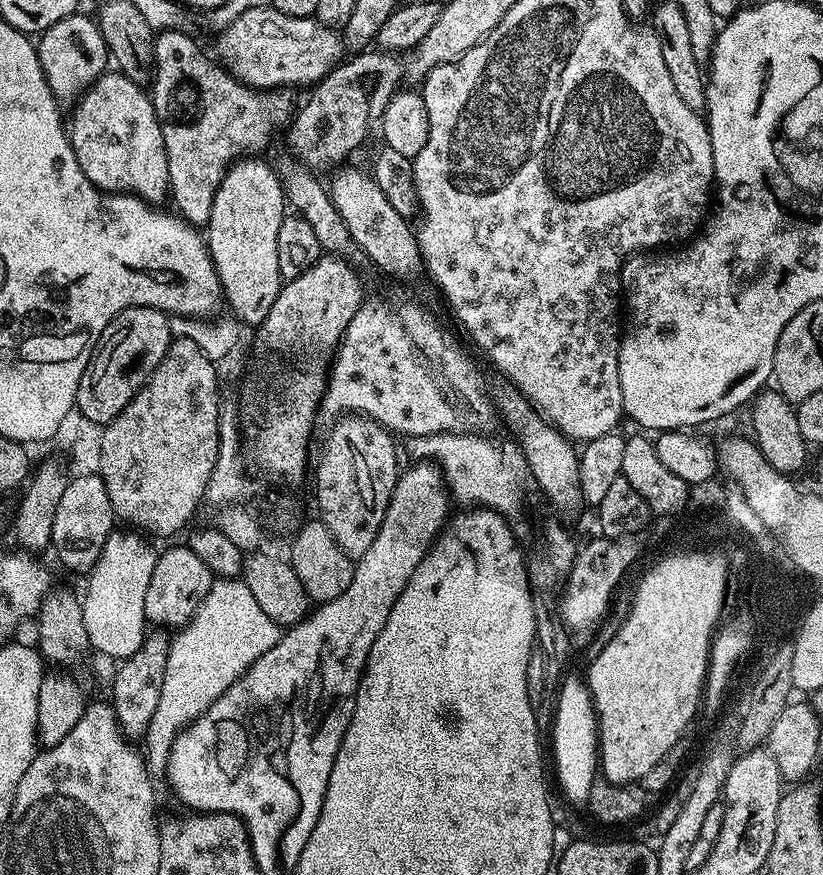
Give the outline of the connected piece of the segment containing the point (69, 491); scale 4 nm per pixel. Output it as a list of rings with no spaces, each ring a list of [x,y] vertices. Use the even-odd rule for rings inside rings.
[[[99,474],[93,476],[76,476],[69,479],[65,492],[62,493],[62,502],[58,502],[58,514],[54,514],[52,527],[51,551],[56,551],[56,556],[72,572],[87,574],[98,562],[102,554],[102,546],[106,546],[106,538],[114,531],[114,515],[112,513],[110,497],[107,494],[104,480]]]

